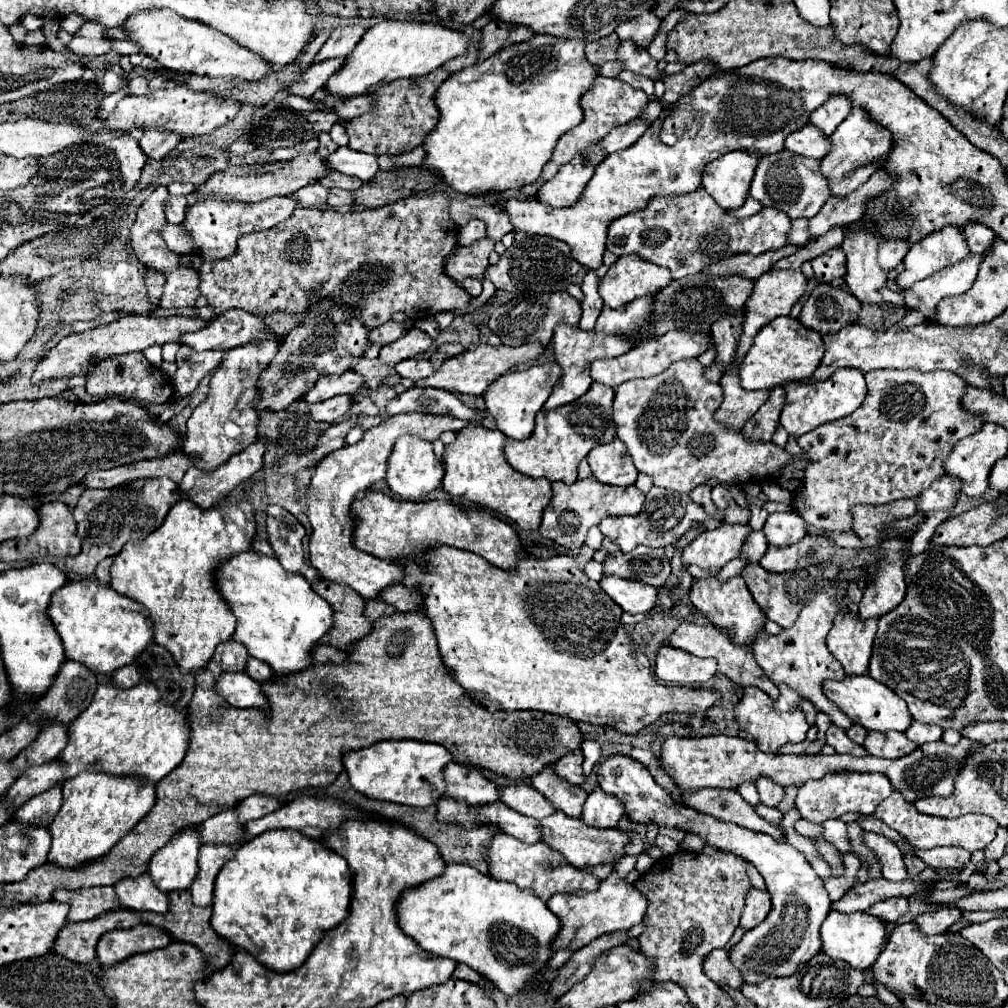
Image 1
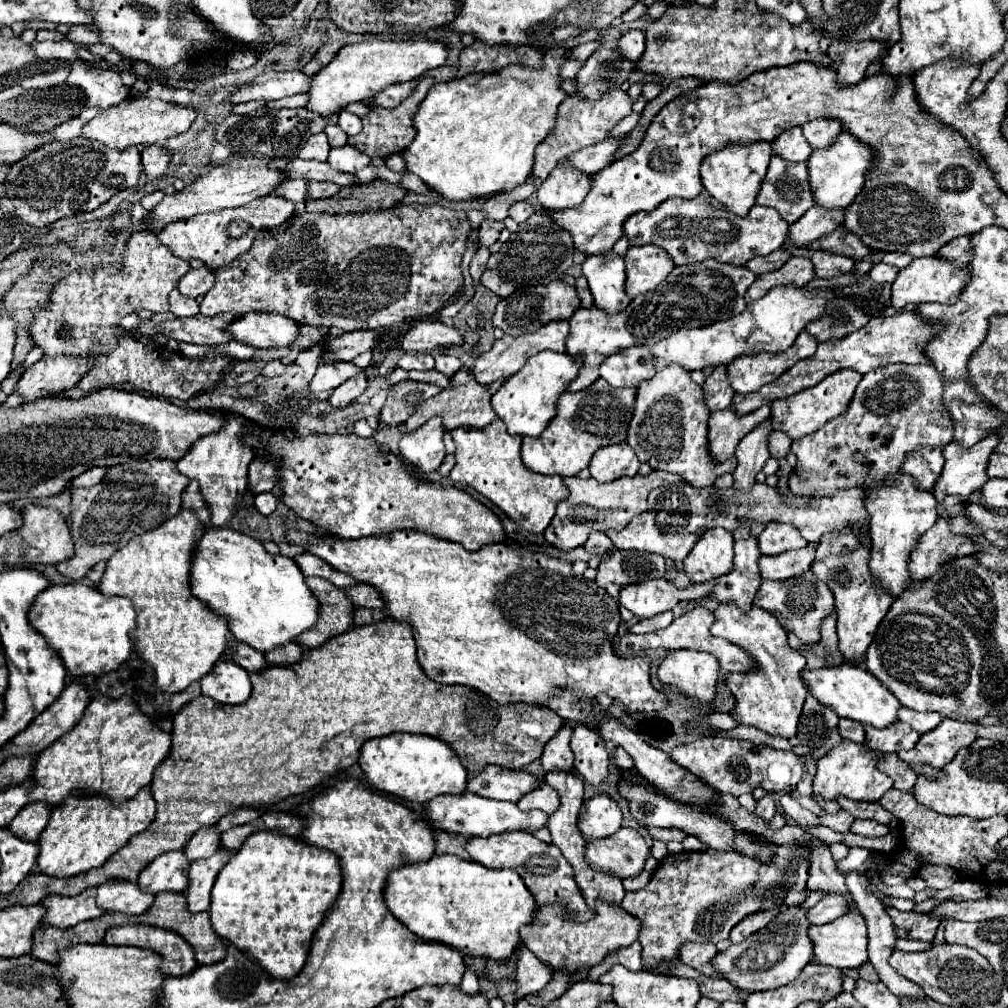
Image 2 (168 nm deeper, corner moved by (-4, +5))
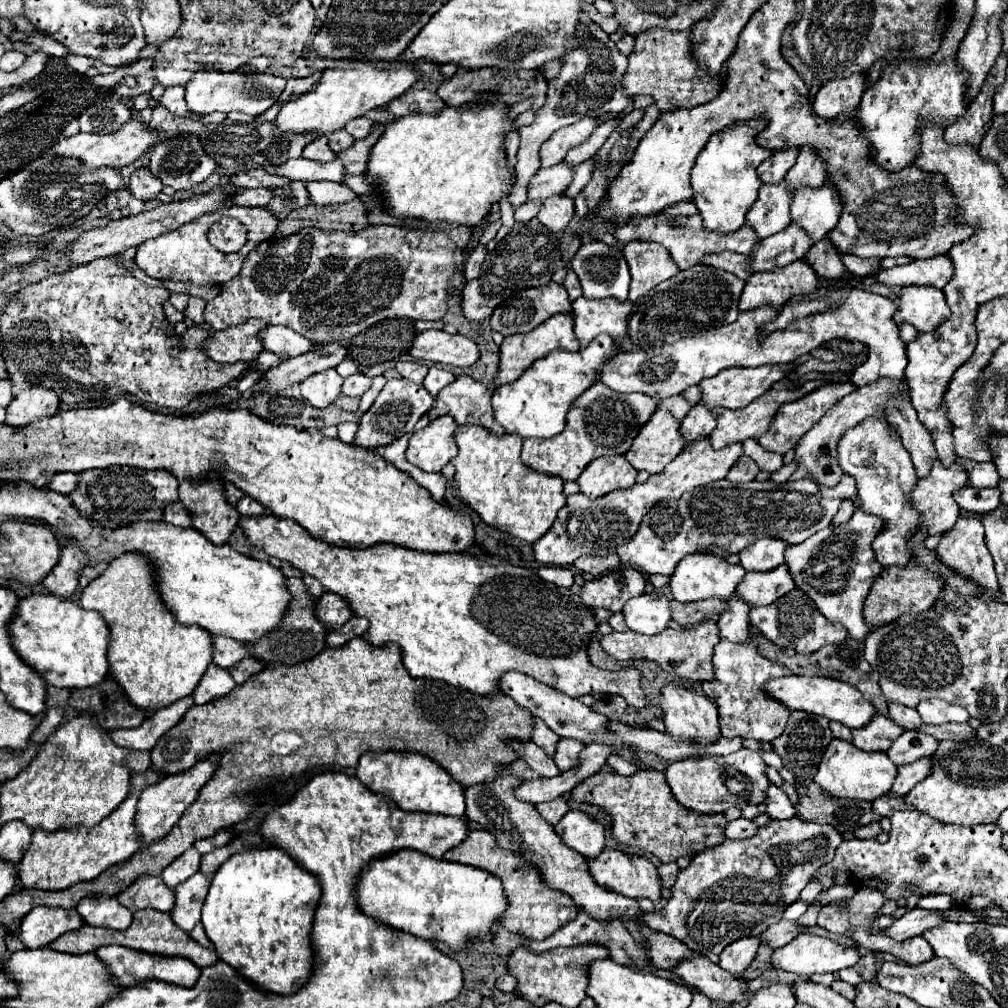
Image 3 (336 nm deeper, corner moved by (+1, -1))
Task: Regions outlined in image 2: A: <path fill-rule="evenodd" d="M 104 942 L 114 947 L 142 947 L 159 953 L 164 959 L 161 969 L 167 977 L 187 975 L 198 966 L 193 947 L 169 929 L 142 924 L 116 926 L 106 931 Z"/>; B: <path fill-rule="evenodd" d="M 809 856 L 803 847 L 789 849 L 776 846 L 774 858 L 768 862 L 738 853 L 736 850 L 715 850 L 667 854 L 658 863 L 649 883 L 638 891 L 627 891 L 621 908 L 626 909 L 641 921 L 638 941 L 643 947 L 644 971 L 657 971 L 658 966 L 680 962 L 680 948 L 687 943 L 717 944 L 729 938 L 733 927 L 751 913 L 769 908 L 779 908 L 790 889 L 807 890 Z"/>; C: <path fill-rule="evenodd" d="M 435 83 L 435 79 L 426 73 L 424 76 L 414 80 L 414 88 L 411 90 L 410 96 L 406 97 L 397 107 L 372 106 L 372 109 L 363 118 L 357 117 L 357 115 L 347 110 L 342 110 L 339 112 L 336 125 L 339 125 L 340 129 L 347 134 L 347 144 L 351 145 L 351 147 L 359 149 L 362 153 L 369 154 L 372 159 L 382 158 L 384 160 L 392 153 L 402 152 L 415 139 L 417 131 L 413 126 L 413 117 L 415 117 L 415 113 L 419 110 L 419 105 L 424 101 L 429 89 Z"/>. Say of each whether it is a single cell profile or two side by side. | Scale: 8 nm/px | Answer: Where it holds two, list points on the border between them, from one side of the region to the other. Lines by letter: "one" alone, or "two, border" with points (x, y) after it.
A: one
B: one
C: two, border (362, 118), (360, 130), (348, 136)

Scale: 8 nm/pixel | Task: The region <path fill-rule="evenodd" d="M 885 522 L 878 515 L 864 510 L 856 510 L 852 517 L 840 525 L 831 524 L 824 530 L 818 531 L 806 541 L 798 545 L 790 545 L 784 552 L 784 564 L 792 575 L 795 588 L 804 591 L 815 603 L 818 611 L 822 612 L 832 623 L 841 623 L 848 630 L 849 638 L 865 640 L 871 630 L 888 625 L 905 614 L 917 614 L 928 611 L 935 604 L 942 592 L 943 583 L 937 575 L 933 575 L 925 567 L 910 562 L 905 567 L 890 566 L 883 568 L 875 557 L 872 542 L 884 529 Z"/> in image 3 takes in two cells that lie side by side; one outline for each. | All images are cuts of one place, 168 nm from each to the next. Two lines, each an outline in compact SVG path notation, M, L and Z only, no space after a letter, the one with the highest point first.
M856 510L840 525L831 524L798 545L790 545L784 552L784 564L792 575L795 588L804 591L832 623L841 623L849 638L865 640L871 633L863 616L864 601L883 567L875 557L872 542L884 529L885 522L878 515Z
M910 562L905 567L890 566L883 568L876 577L871 591L864 601L863 616L870 630L888 625L898 617L905 614L917 614L928 611L935 604L937 597L942 592L943 583L937 575L933 575L925 567Z

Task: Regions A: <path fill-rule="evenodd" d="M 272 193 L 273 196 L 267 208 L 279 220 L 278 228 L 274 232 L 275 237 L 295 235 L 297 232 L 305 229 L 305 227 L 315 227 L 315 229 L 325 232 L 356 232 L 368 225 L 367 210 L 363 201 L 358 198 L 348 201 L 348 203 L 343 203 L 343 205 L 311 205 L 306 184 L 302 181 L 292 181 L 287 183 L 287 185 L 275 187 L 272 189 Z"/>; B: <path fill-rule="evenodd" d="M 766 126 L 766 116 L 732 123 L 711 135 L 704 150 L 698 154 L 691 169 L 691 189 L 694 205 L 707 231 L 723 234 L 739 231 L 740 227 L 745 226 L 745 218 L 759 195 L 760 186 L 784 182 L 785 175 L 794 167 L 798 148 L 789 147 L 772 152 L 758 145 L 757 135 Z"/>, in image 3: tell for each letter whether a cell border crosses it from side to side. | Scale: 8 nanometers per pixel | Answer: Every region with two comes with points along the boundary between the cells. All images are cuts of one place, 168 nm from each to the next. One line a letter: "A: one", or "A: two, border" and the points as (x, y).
A: two, border (309, 204), (292, 210), (279, 222)
B: two, border (773, 152), (757, 167), (757, 177), (762, 183)

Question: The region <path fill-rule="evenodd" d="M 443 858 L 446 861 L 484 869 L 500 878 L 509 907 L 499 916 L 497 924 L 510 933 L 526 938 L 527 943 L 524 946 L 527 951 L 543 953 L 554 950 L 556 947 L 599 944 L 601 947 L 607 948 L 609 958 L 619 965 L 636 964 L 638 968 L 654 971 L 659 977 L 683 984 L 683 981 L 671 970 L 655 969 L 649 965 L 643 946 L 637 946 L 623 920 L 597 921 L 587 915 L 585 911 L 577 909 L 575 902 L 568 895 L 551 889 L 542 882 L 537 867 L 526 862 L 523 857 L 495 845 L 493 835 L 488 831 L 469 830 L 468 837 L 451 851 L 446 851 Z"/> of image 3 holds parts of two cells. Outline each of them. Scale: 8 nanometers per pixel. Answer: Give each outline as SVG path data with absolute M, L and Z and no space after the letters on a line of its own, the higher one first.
M469 830L468 837L451 851L446 851L443 858L446 861L484 869L484 871L499 877L509 907L499 916L497 924L510 933L521 935L526 940L542 941L547 939L578 915L579 909L568 895L546 886L542 882L537 867L526 862L523 857L495 845L493 835L488 831Z
M579 910L575 919L566 926L561 927L556 933L547 937L547 939L543 939L542 941L527 940L524 946L527 951L532 953L543 953L554 950L556 947L572 947L584 944L599 944L601 947L607 948L609 958L612 958L619 965L636 964L638 968L654 971L659 977L683 984L683 981L671 970L655 969L655 967L649 965L643 946L637 946L635 939L632 938L632 934L626 929L623 920L613 919L612 922L597 921L597 919L590 917L582 910Z

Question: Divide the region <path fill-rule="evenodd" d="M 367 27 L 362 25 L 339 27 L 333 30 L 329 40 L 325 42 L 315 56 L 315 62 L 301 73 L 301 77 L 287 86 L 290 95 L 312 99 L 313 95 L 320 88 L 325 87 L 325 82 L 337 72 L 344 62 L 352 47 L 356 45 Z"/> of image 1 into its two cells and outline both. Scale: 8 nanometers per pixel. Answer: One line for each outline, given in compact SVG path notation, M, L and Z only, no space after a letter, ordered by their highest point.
M354 25L339 27L333 30L333 33L329 36L329 40L317 52L314 61L324 62L324 60L344 57L361 40L366 29L367 27L363 27L362 25Z
M344 57L333 58L332 60L324 60L324 62L314 62L307 68L298 80L287 86L287 92L290 95L312 99L313 95L320 88L325 87L325 82L337 72L341 67Z

